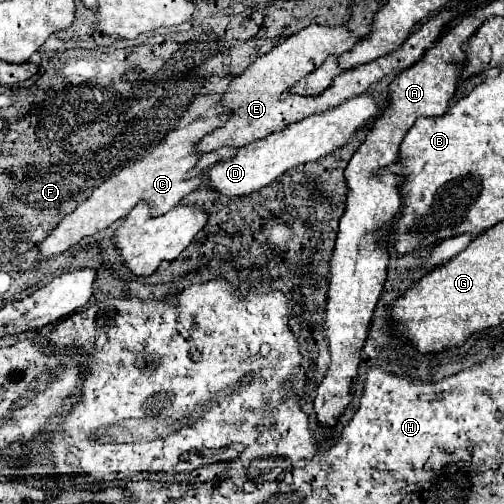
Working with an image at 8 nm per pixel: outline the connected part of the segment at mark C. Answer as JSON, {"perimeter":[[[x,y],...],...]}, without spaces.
{"perimeter":[[[217,113],[213,117],[197,119],[181,129],[171,131],[147,157],[143,157],[141,161],[137,161],[131,167],[121,169],[117,175],[113,175],[105,183],[101,183],[85,203],[81,203],[75,211],[71,211],[67,217],[63,217],[61,223],[49,233],[49,237],[41,245],[41,259],[61,255],[69,247],[73,247],[77,241],[81,241],[83,237],[103,231],[117,219],[125,217],[141,201],[147,201],[151,205],[151,211],[155,211],[153,215],[163,215],[169,209],[173,209],[185,195],[189,195],[199,185],[203,185],[203,181],[207,181],[207,169],[203,173],[199,173],[197,177],[185,179],[185,175],[203,157],[203,153],[197,149],[199,141],[207,133],[211,133],[215,127],[221,127],[229,117],[231,117],[231,113]]]}

